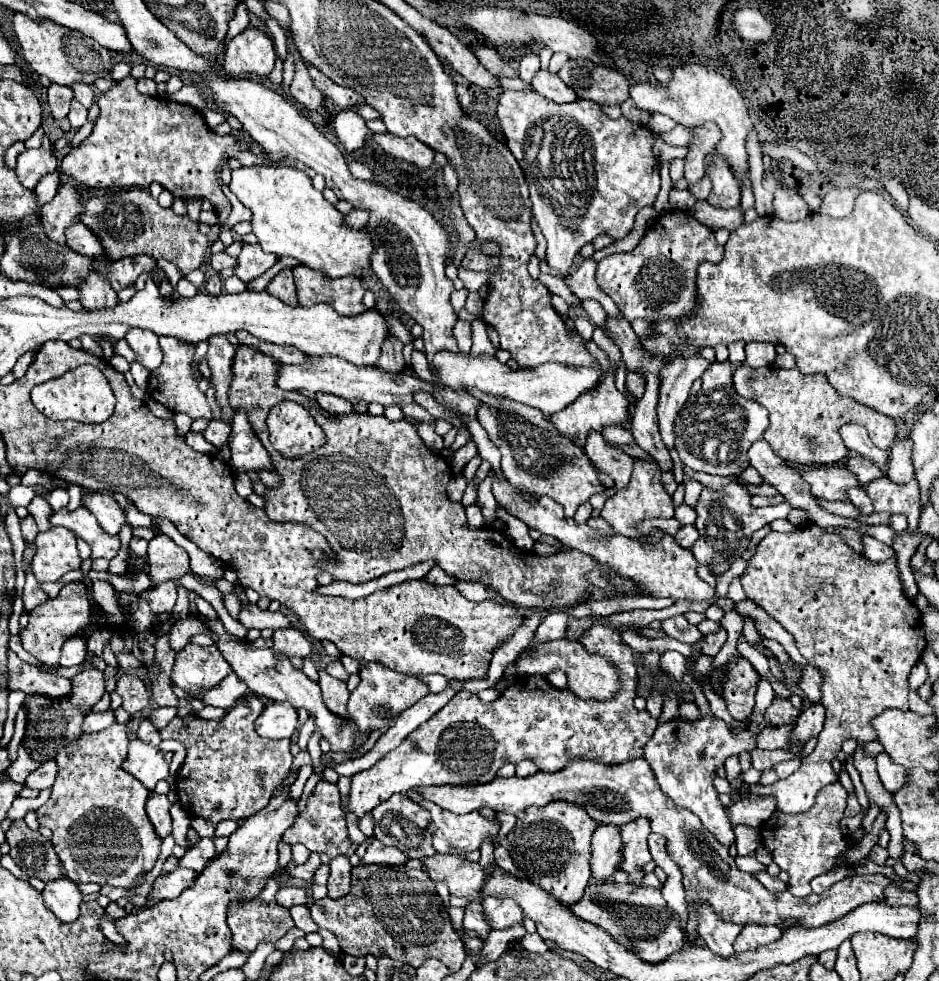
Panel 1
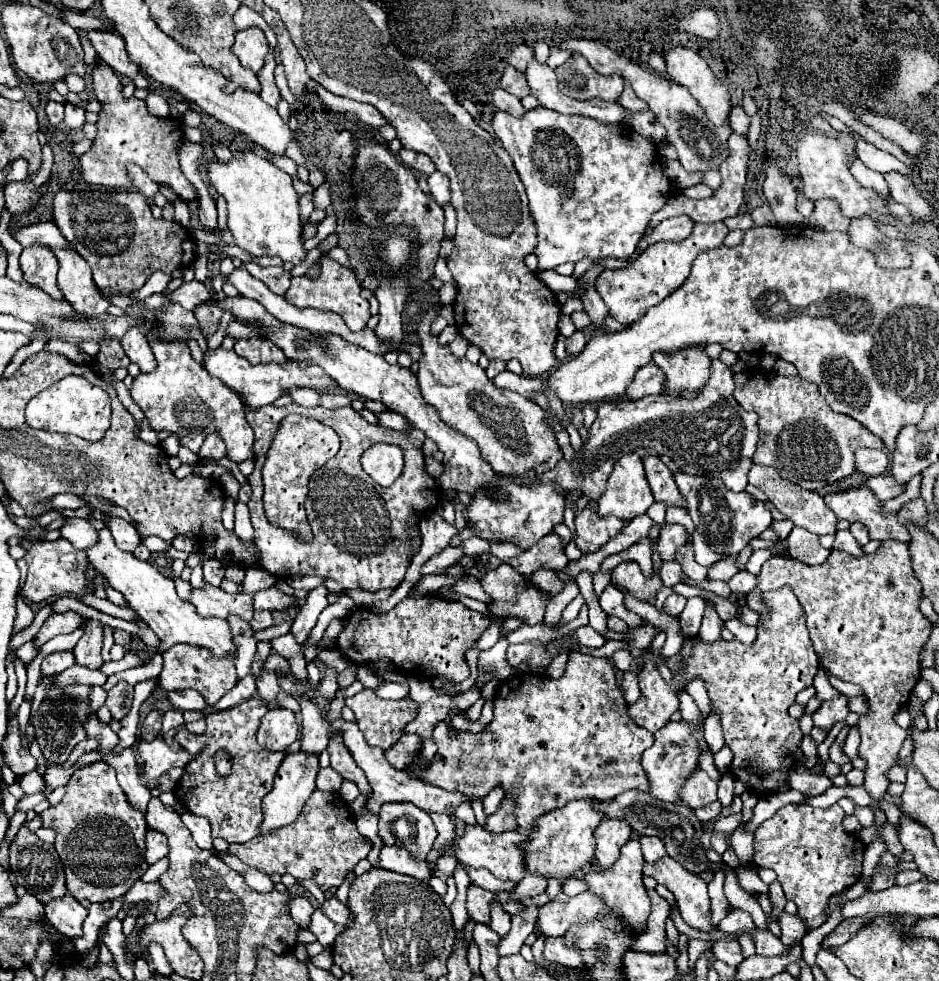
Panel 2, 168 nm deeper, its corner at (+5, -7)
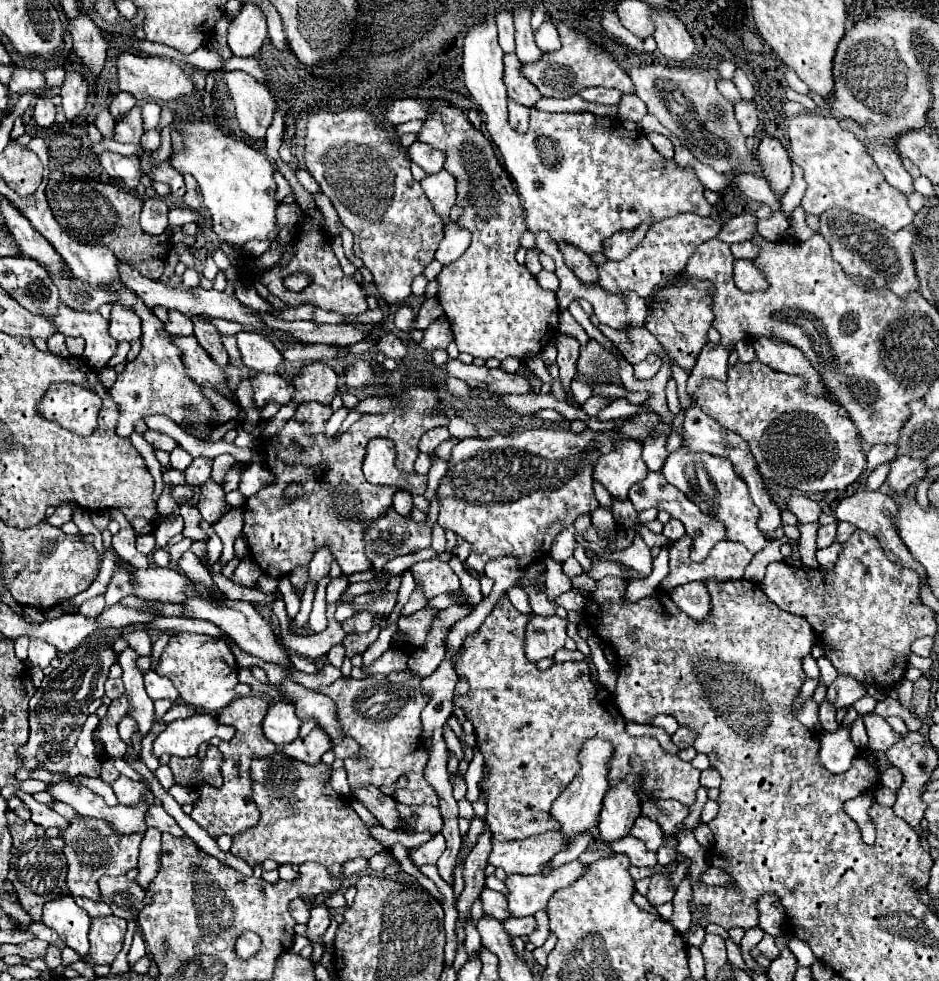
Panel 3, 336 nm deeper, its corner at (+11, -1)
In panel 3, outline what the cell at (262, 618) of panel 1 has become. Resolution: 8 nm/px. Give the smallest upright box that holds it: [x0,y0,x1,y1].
[105,564,191,608]

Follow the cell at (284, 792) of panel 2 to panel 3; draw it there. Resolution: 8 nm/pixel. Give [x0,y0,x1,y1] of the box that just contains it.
[283,728,333,764]

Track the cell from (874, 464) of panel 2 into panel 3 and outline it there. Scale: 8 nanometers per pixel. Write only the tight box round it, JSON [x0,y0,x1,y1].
[867,444,897,470]

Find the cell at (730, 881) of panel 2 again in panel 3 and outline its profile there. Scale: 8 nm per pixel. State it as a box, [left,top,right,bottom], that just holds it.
[750,933,780,961]

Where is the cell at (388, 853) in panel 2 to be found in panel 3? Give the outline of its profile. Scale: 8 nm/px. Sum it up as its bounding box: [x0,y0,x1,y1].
[409,834,445,866]

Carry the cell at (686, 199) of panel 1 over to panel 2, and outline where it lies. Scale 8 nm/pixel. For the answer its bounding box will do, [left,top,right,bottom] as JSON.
[683,184,711,200]

